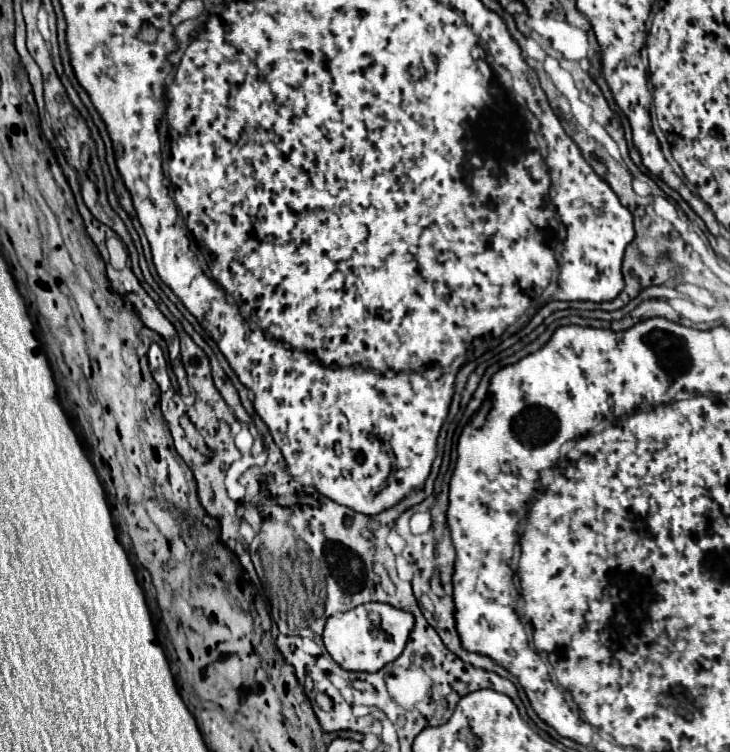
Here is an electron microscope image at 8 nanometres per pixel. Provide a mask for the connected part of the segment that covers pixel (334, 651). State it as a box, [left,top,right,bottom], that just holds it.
[324,603,414,673]

